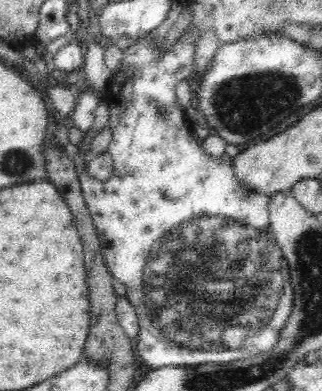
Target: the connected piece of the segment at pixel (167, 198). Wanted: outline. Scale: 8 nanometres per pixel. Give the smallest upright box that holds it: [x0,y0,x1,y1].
[80,27,294,370]

